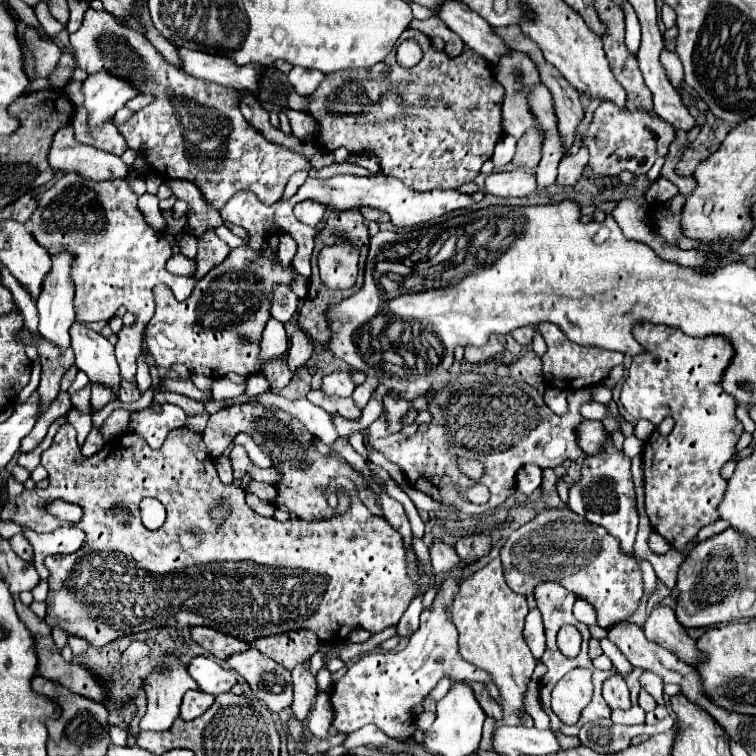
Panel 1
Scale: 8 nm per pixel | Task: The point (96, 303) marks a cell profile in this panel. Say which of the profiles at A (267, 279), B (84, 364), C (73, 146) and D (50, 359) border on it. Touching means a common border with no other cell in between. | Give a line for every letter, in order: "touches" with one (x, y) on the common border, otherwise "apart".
A: touches (171, 292)
B: touches (117, 363)
C: touches (94, 180)
D: apart

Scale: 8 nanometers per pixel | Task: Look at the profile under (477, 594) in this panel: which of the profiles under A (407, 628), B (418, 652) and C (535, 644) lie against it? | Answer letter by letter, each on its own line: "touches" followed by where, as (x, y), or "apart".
A: apart
B: touches (457, 638)
C: touches (524, 638)

